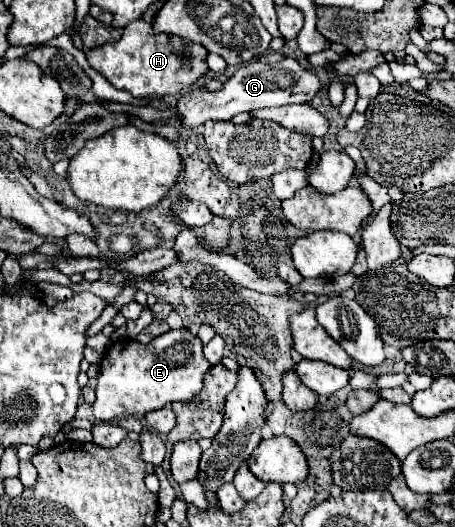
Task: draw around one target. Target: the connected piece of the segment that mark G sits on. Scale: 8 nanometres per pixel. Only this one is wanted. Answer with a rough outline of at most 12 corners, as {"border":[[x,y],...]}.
{"border":[[296,58],[240,66],[178,100],[186,128],[306,104],[324,84]]}

